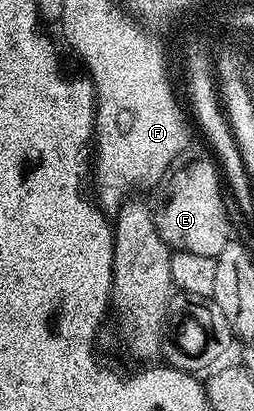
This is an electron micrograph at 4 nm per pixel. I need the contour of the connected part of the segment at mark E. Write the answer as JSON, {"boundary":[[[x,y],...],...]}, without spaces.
{"boundary":[[[208,160],[191,161],[188,165],[180,164],[166,178],[162,186],[164,187],[163,202],[157,207],[154,206],[153,216],[161,239],[166,245],[171,246],[172,250],[216,258],[232,240],[233,221],[227,218],[227,205],[223,202],[225,193],[221,188],[220,170],[214,160]]]}

